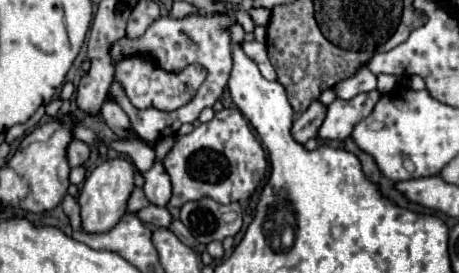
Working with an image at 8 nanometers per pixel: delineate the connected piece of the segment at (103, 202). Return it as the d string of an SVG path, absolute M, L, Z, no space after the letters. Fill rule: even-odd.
M116 157L116 159L108 159L106 163L98 165L90 173L90 177L84 181L80 195L78 195L82 231L84 233L106 233L106 231L110 231L126 213L126 201L128 201L132 189L134 189L134 171L126 159Z

